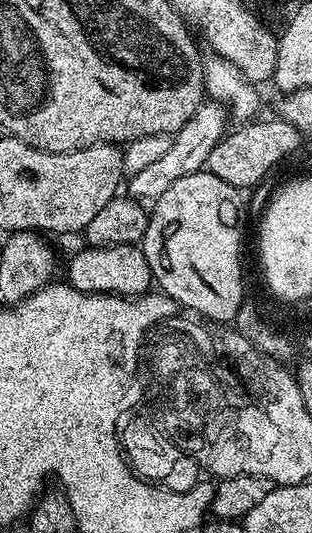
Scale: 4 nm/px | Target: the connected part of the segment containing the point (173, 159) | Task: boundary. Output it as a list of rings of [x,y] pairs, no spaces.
[[[213,100],[203,101],[198,111],[188,120],[188,124],[184,124],[184,128],[180,128],[178,133],[173,135],[174,143],[172,148],[168,148],[164,160],[156,160],[143,171],[129,175],[129,193],[139,200],[153,200],[164,192],[168,192],[168,188],[172,188],[172,184],[176,184],[176,180],[203,169],[208,160],[208,152],[212,152],[212,148],[216,148],[218,141],[226,137],[228,133],[226,122],[228,123],[228,111],[225,105]]]

